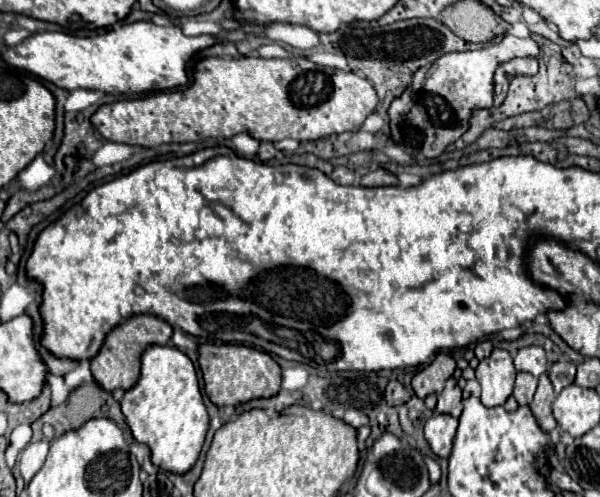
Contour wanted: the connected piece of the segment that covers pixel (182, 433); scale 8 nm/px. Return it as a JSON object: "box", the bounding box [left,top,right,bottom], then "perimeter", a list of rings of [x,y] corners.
{"box":[121,346,209,474],"perimeter":[[[149,346],[141,356],[139,382],[121,398],[121,412],[133,438],[149,446],[151,462],[157,468],[173,474],[185,474],[193,468],[209,428],[209,416],[195,366],[183,352],[171,346]]]}

